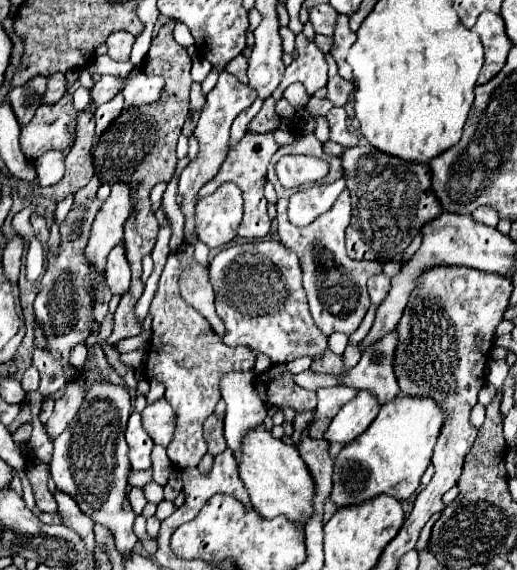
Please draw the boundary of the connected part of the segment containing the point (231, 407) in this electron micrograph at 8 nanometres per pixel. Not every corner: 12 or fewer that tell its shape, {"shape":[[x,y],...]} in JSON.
{"shape":[[252,372],[220,382],[224,438],[236,462],[248,430],[262,426],[266,404]]}

